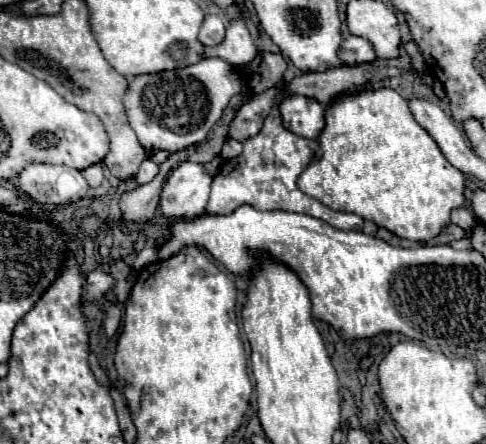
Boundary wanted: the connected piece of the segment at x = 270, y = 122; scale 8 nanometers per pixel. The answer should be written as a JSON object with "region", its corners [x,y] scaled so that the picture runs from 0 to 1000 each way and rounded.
{"region":[[[570,216],[570,234],[558,243],[549,257],[541,288],[533,302],[521,311],[508,311],[500,320],[500,347],[459,365],[451,392],[438,401],[434,414],[434,441],[430,459],[422,468],[426,482],[475,482],[484,468],[512,459],[529,473],[586,473],[586,477],[615,477],[615,482],[636,482],[644,491],[660,491],[677,509],[693,518],[743,518],[747,514],[747,491],[735,482],[714,482],[714,477],[689,477],[660,459],[656,450],[623,437],[611,419],[611,401],[619,387],[636,374],[644,360],[644,347],[656,333],[652,315],[632,315],[607,306],[599,293],[591,293],[578,275],[574,257],[574,230],[582,216]]]}

